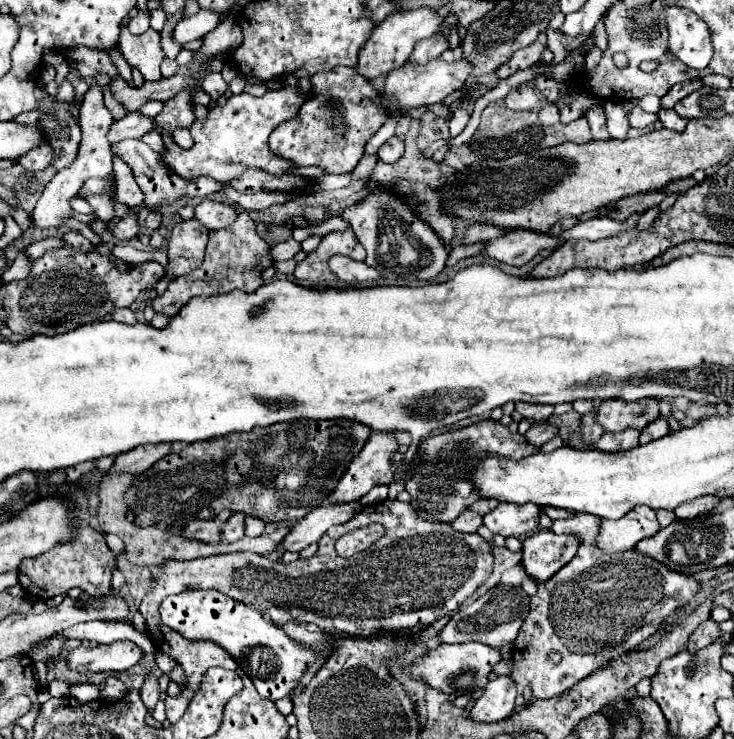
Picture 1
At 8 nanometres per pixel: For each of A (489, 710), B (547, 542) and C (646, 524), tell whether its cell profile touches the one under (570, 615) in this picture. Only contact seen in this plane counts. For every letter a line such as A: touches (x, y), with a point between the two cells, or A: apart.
A: touches (515, 682)
B: touches (571, 559)
C: touches (603, 551)

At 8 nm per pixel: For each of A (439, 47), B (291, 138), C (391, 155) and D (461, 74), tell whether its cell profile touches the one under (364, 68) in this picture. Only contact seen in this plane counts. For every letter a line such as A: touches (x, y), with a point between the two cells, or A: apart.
A: touches (421, 39)
B: touches (360, 74)
C: apart
D: touches (397, 67)

